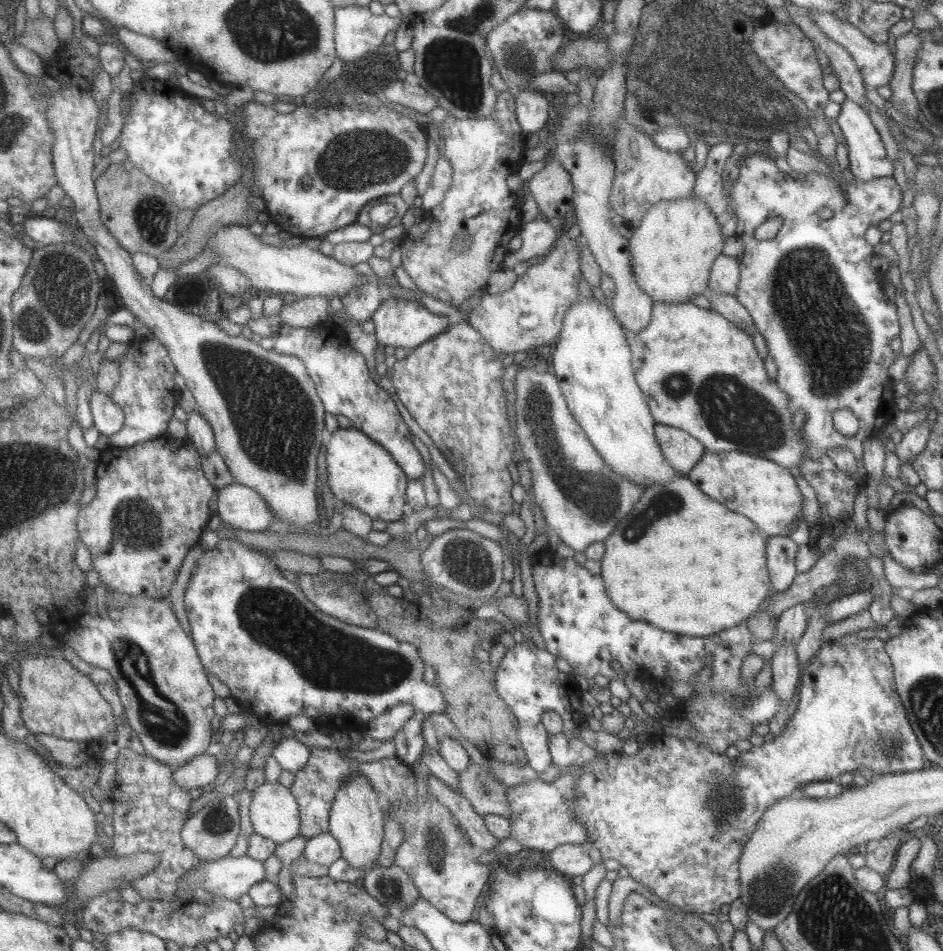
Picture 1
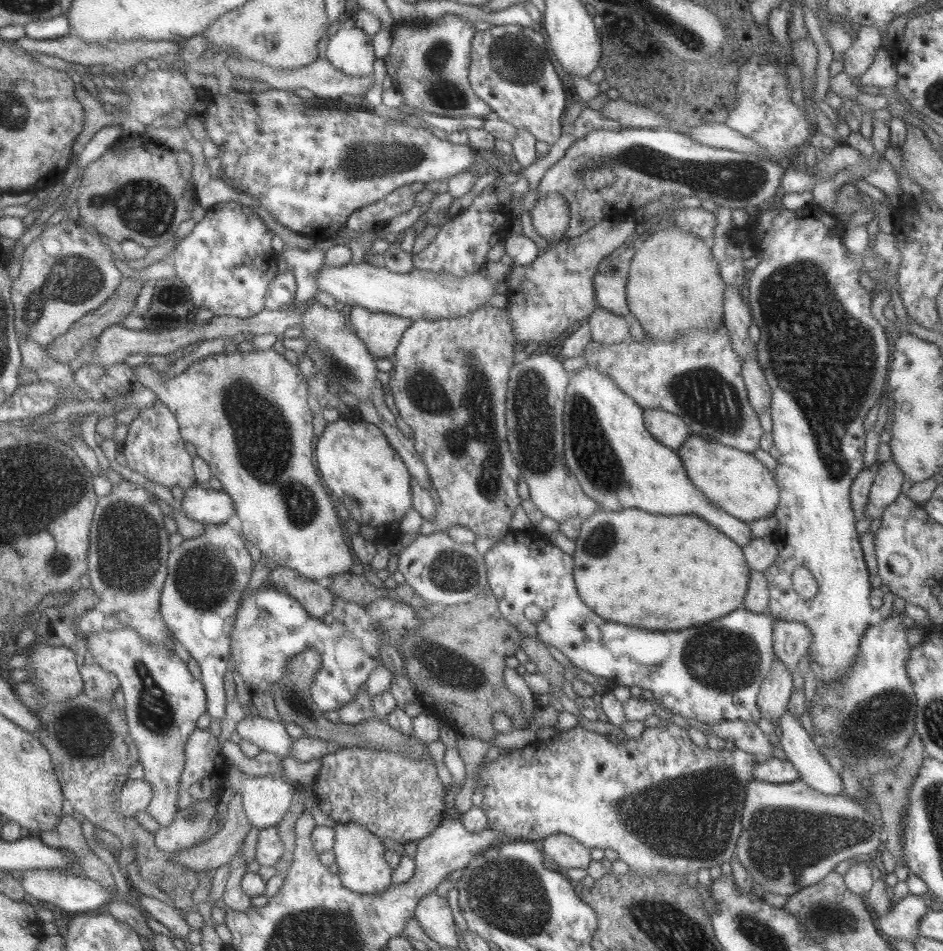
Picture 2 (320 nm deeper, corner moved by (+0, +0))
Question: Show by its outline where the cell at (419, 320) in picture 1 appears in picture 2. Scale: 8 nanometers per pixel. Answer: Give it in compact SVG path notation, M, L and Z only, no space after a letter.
M350 306L349 320L357 338L376 359L389 358L405 328L412 323L410 318L353 306Z

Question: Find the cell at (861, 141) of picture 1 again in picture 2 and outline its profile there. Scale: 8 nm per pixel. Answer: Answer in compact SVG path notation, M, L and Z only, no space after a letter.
M860 25L855 40L842 52L843 71L852 79L858 79L871 66L881 42L881 35L877 29Z

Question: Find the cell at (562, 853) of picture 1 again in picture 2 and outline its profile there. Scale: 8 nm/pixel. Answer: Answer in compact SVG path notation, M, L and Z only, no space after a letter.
M549 834L538 845L545 857L553 860L562 871L568 868L586 869L592 860L589 849L568 834Z

